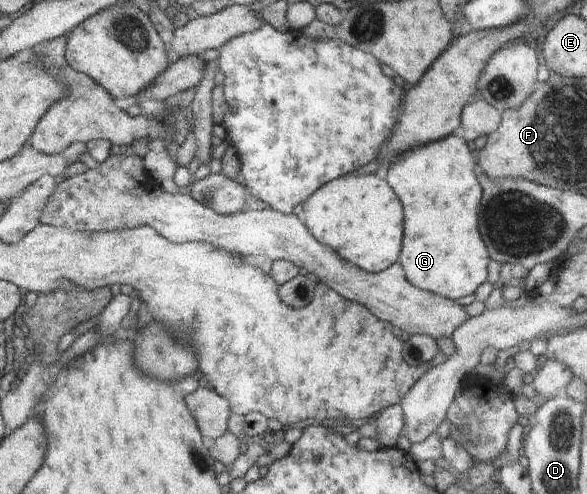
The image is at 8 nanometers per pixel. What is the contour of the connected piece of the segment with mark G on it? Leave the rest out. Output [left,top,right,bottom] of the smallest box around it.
[383,134,488,301]

